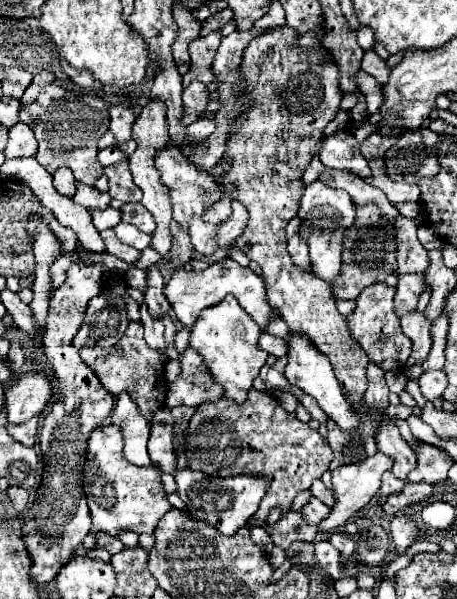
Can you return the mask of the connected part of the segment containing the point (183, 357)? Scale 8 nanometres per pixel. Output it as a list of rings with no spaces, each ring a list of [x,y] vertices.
[[[188,346],[178,358],[182,372],[176,382],[168,384],[166,406],[198,406],[204,400],[218,400],[222,398],[222,388],[206,374],[206,366],[202,366],[202,358],[194,354]]]

